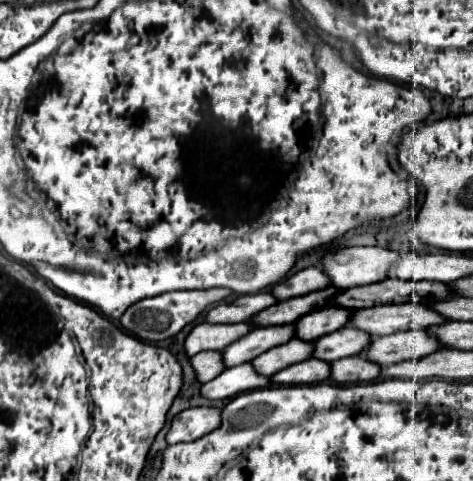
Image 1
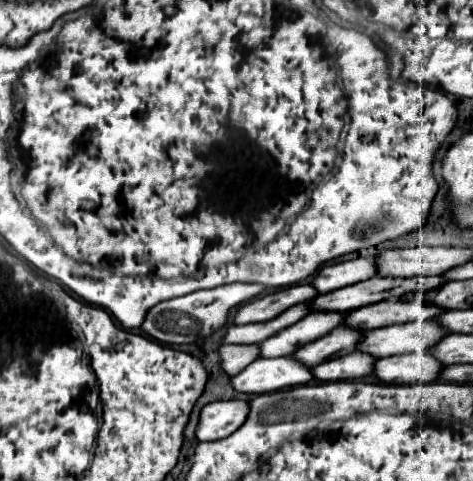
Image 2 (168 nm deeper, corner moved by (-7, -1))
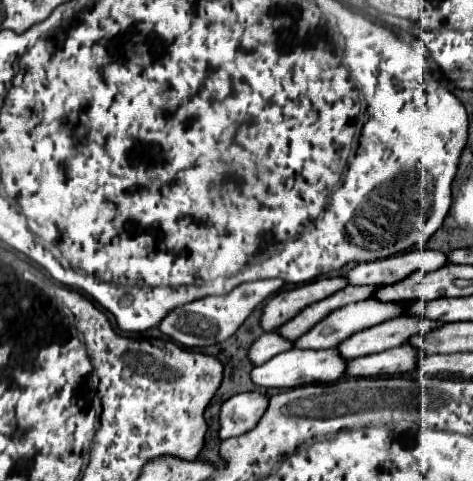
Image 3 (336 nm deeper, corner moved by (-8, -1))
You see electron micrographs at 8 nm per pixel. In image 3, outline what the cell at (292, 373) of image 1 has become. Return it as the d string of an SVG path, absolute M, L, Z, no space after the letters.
M394 347L376 355L366 355L366 357L358 357L358 359L350 359L348 361L348 371L346 375L350 377L380 377L380 375L400 375L400 373L408 373L416 369L416 363L420 363L420 355L418 351L412 351L412 347Z

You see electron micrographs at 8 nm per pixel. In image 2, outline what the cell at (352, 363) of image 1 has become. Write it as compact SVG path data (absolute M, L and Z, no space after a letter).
M429 353L391 355L375 361L373 377L383 383L429 383L437 379L441 367Z

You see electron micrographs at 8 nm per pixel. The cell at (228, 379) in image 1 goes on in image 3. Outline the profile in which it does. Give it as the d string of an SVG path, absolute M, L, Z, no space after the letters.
M290 349L284 351L264 365L258 365L252 369L252 381L260 387L278 387L278 389L290 389L310 383L332 383L344 377L344 363L346 359L340 359L336 355L336 349L324 349L324 351L312 351L312 349Z

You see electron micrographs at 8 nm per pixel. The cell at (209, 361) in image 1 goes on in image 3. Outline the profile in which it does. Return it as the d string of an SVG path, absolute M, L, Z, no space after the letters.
M264 333L260 339L256 339L252 343L248 357L250 357L252 363L262 365L268 359L272 359L274 355L288 351L292 347L294 347L294 341L288 341L288 339L284 339L282 335L276 335L276 333Z

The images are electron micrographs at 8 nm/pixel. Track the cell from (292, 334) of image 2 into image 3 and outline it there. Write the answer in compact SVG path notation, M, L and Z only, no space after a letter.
M380 299L352 303L330 313L324 321L320 321L294 343L298 349L330 349L356 331L364 331L376 323L400 317L404 307L408 307L408 303L380 303Z

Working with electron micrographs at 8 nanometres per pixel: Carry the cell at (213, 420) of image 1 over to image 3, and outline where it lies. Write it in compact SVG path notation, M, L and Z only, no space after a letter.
M258 391L230 397L220 411L220 423L222 423L220 439L248 433L248 429L256 427L256 423L260 421L266 409L268 409L268 397Z

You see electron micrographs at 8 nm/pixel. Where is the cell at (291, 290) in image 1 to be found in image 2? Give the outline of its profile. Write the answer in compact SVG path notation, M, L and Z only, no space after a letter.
M351 259L335 265L325 265L311 281L311 285L317 289L317 293L335 291L339 287L347 287L365 279L371 279L375 275L375 263L371 259Z

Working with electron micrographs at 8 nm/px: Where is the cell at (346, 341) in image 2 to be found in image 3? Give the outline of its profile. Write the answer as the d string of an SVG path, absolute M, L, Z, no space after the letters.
M398 317L348 337L344 343L340 343L338 349L346 359L364 357L392 347L400 347L404 345L404 339L408 339L408 335L416 335L416 331L424 335L424 331L432 331L432 327L440 327L440 323L436 323L434 319Z

